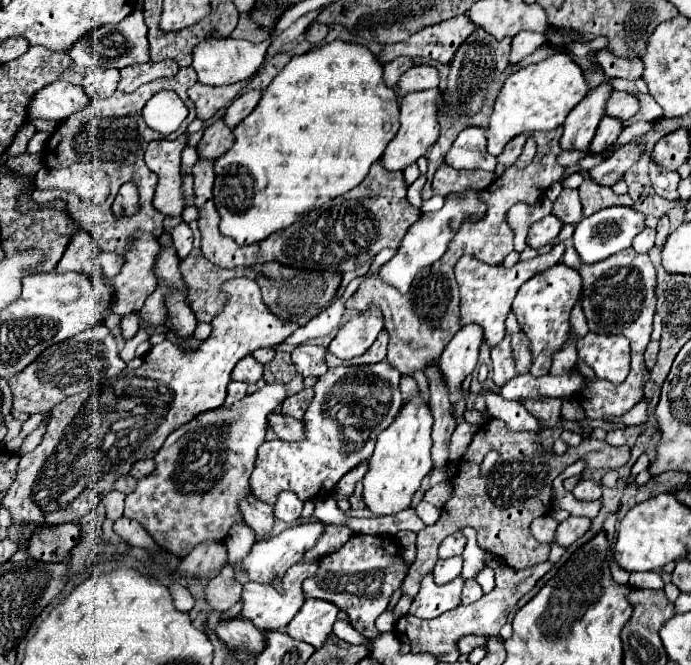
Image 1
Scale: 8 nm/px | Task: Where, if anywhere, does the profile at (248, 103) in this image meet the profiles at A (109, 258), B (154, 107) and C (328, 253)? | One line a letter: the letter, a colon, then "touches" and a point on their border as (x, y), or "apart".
A: apart
B: apart
C: apart

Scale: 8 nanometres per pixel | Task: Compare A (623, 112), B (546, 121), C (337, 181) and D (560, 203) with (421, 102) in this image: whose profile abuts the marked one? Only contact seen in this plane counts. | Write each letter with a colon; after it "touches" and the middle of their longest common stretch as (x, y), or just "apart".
A: apart
B: apart
C: touches (396, 131)
D: apart

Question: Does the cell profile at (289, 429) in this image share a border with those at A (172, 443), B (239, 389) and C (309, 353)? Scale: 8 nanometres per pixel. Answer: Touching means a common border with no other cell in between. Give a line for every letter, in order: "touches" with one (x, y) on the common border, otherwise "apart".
A: touches (267, 418)
B: apart
C: apart

